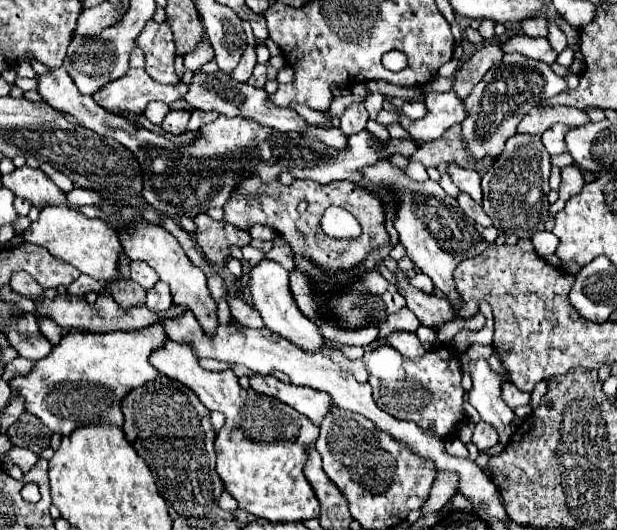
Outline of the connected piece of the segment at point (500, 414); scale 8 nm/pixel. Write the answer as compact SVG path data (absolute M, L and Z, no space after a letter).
M485 359L469 363L463 371L473 379L469 403L477 409L481 419L490 422L501 435L501 445L507 445L511 437L509 423L515 419L515 413L501 399L499 373L491 373L491 367Z

